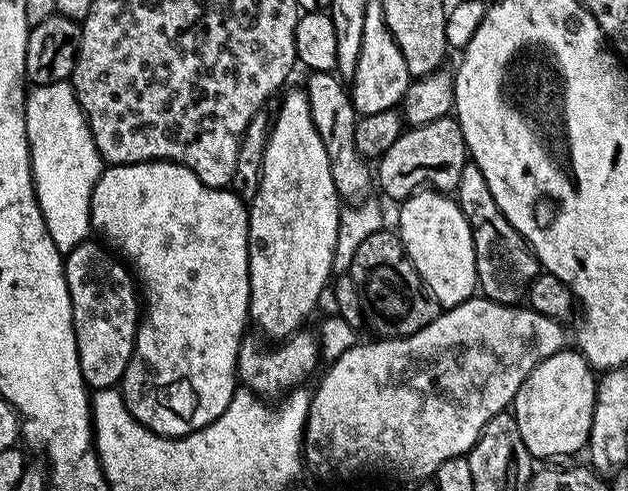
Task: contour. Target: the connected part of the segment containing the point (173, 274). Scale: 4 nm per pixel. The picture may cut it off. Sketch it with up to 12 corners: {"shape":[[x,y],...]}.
{"shape":[[168,161],[102,170],[92,230],[143,314],[119,390],[157,435],[238,390],[249,207]]}

